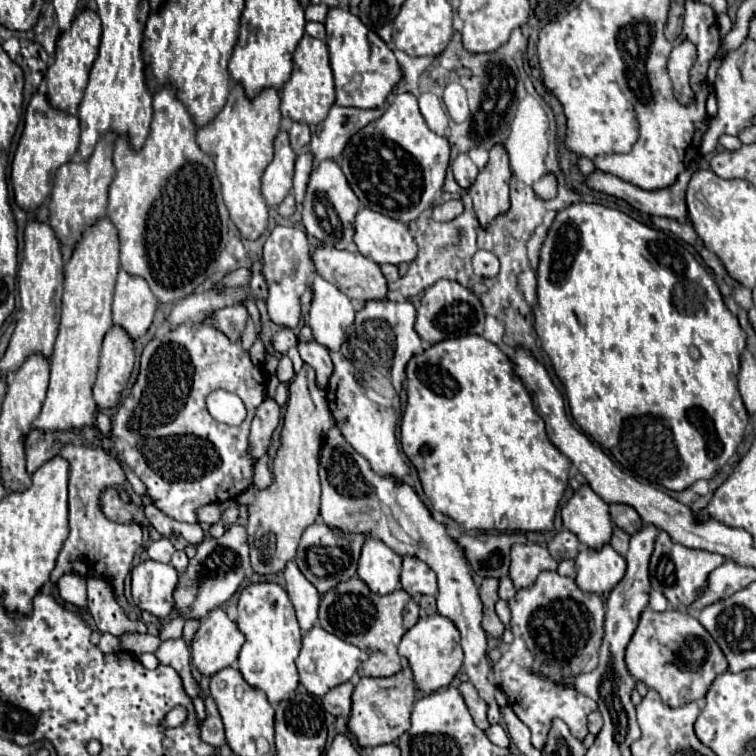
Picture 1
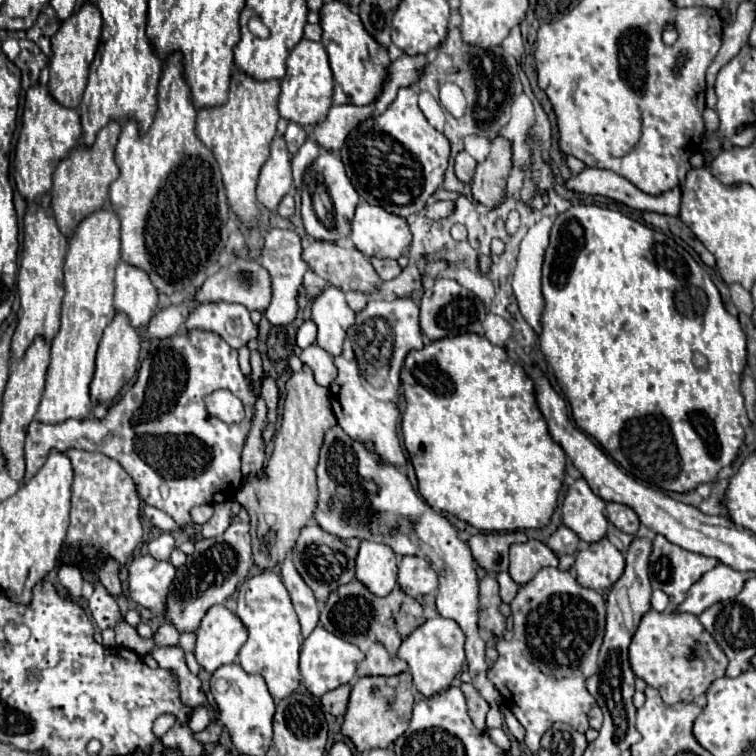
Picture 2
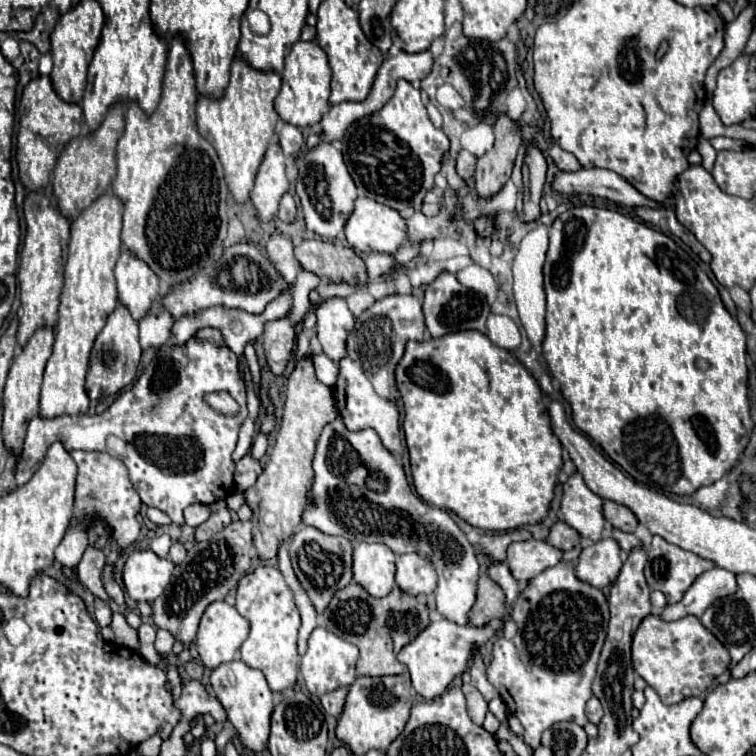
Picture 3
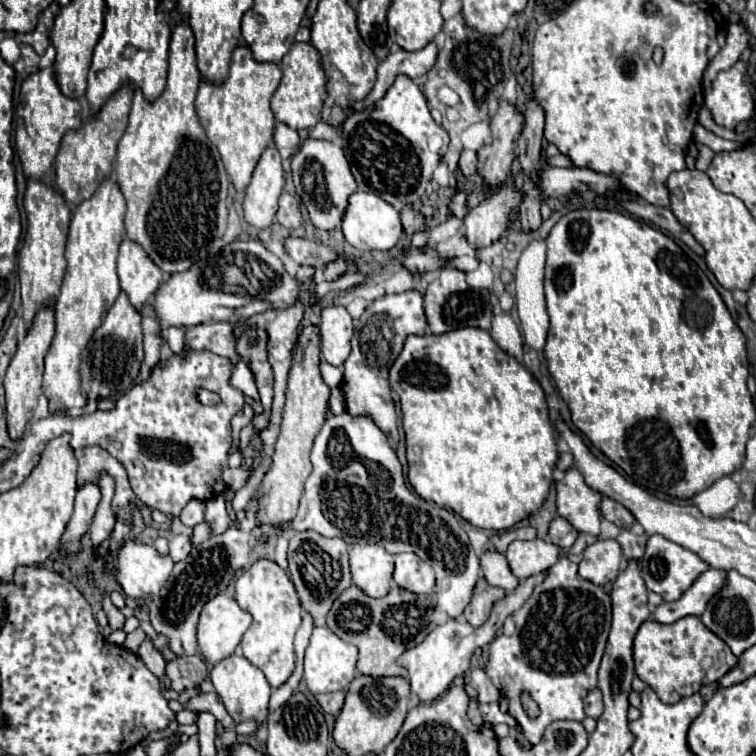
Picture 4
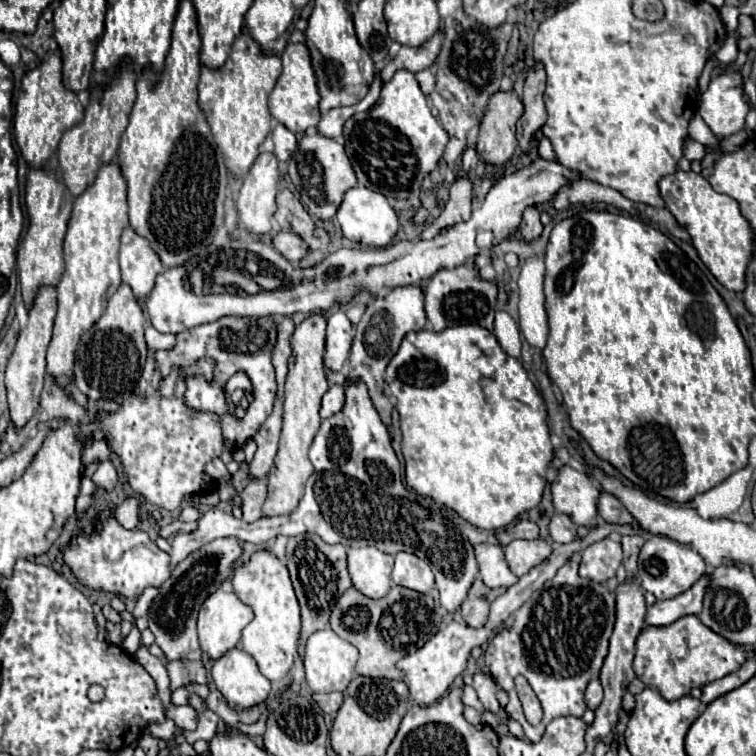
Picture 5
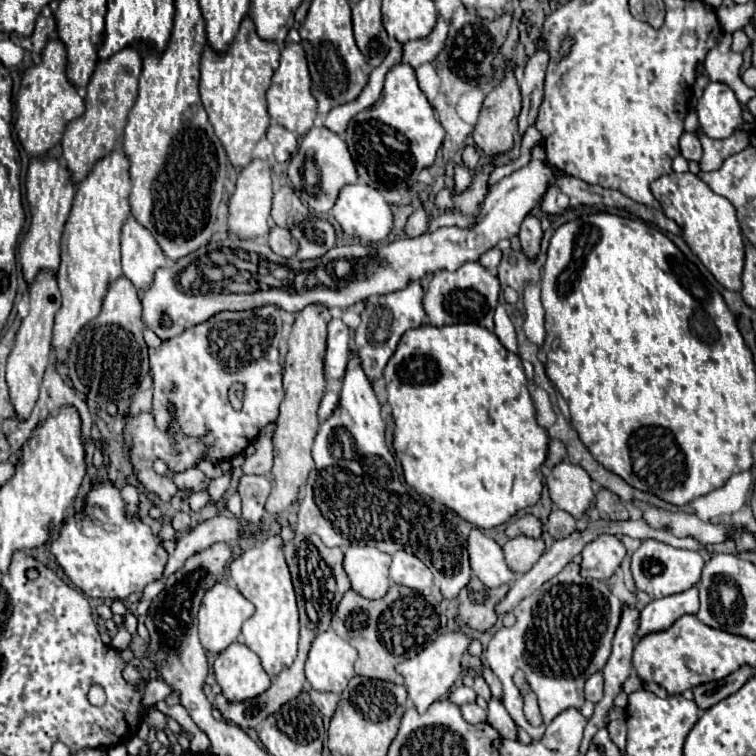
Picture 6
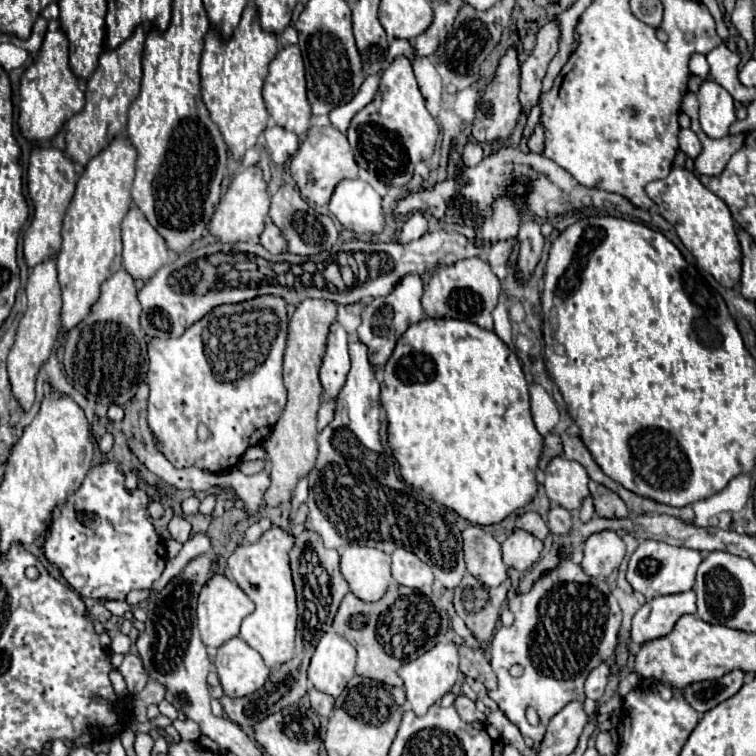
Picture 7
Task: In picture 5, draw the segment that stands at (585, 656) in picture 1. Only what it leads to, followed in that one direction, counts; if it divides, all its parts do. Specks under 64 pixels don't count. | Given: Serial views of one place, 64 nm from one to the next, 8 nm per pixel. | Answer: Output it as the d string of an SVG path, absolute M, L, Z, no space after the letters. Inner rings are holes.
M568 562L560 568L554 580L546 582L542 590L536 590L530 600L526 600L514 612L512 628L500 630L484 652L484 662L490 668L492 678L506 690L508 704L506 712L510 718L522 724L526 738L538 742L550 720L576 714L582 716L586 710L584 688L590 680L598 678L602 662L608 654L608 640L616 622L616 596L606 588L606 584L580 578L578 564ZM522 674L536 692L544 718L540 726L530 726L522 714L522 706L514 688L514 678Z

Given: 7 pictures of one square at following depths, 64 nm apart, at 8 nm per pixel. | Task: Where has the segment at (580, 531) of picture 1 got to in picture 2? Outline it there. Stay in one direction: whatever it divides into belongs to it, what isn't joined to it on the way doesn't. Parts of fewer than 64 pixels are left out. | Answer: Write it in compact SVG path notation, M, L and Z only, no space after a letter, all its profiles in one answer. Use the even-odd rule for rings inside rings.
M576 478L562 502L562 524L574 530L584 542L598 542L606 536L608 528L604 506L604 500L590 490L584 478Z

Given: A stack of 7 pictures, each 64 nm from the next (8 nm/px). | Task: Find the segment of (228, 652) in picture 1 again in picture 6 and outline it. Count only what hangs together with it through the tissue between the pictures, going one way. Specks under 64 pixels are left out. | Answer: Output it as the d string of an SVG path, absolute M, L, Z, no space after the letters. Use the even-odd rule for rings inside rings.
M218 580L204 594L202 606L200 606L200 612L198 612L198 628L200 628L202 646L212 654L218 654L220 650L228 648L234 640L238 640L238 634L240 634L244 620L248 620L252 614L254 614L254 604L248 598L244 598L234 584Z

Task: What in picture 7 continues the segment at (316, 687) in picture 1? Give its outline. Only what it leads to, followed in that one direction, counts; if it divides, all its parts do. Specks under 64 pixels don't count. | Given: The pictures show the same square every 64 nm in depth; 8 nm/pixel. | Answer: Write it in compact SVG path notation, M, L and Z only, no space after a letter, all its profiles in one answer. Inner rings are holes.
M326 632L312 656L308 680L324 694L338 696L354 676L356 648L336 632Z

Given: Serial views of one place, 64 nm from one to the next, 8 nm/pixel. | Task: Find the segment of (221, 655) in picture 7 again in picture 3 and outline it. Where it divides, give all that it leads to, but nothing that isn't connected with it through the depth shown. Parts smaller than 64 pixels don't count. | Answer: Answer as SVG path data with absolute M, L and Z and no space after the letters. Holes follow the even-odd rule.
M232 660L216 666L210 674L210 684L222 702L228 720L234 724L234 728L240 734L240 742L252 750L260 752L266 746L268 734L270 734L270 714L274 708L274 696L272 690L264 678L264 674L256 668L246 666L242 660Z

